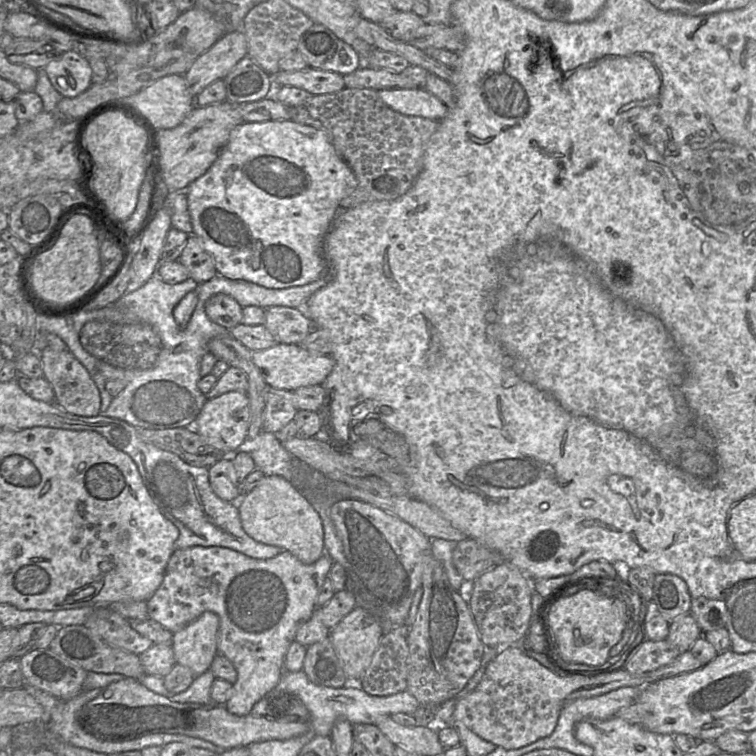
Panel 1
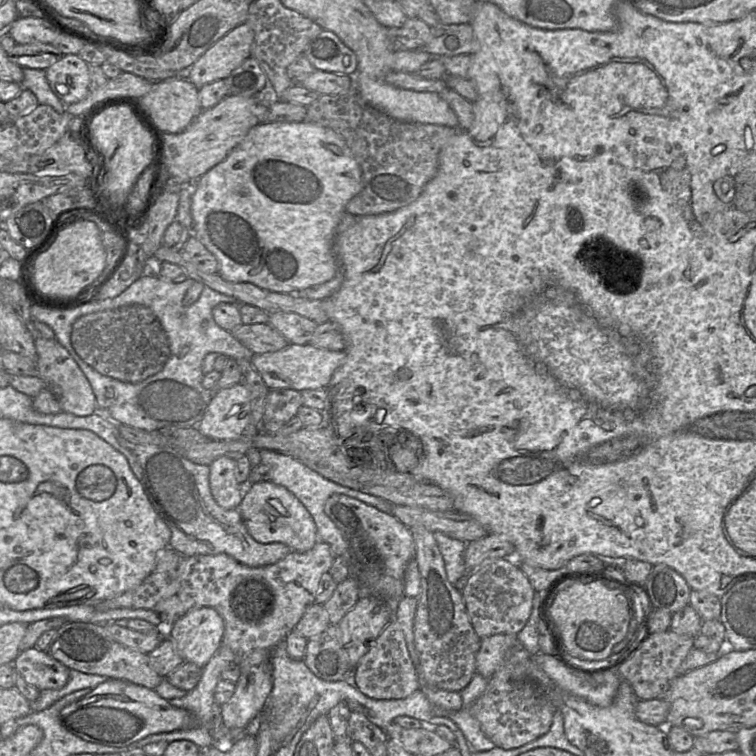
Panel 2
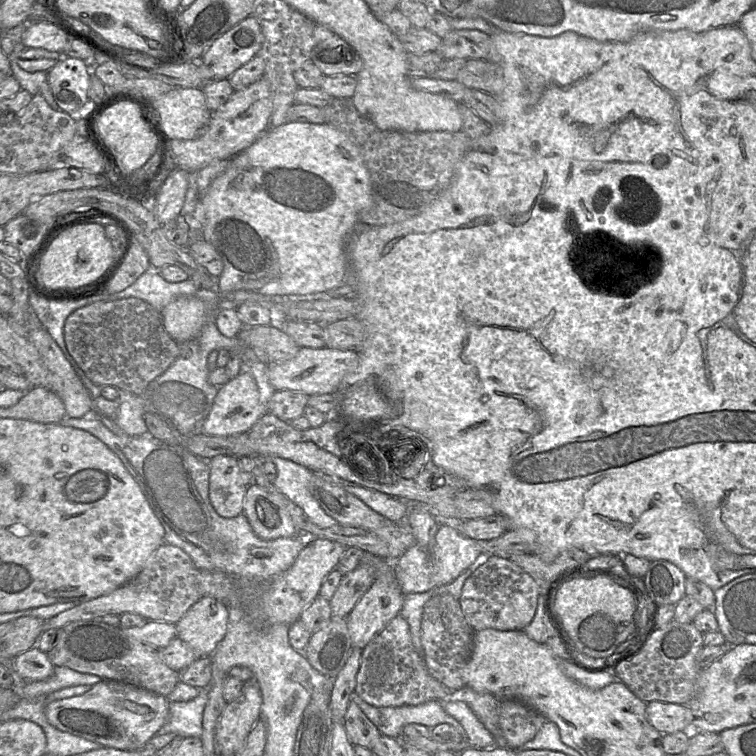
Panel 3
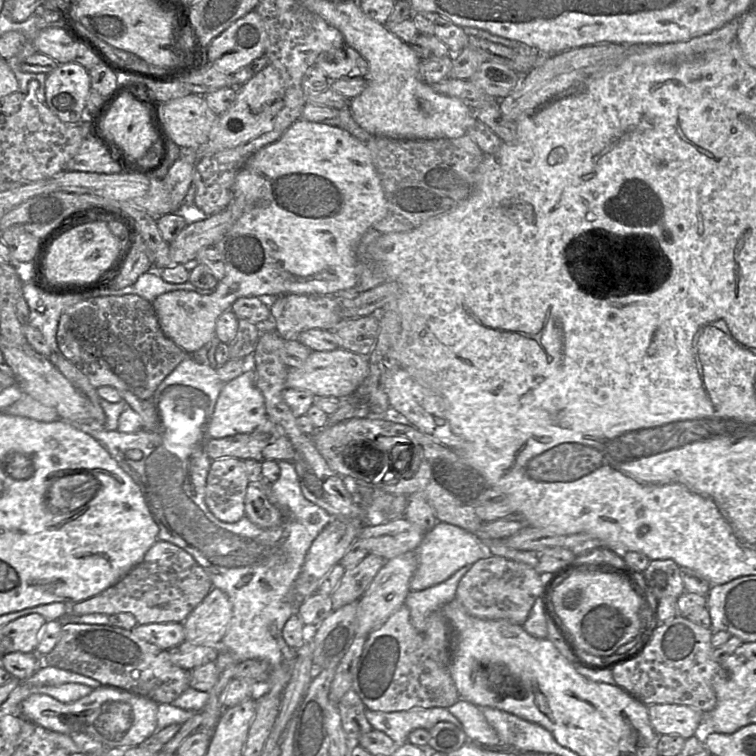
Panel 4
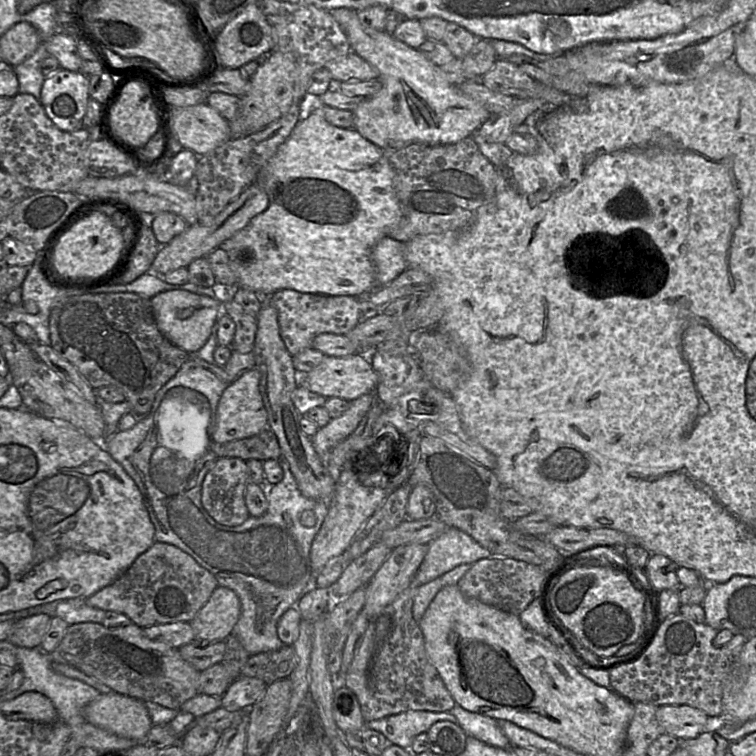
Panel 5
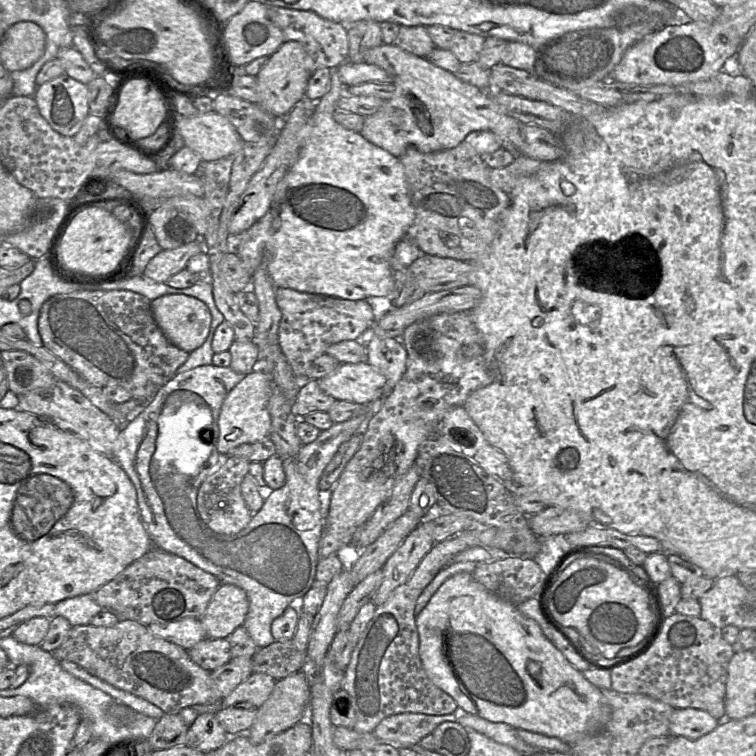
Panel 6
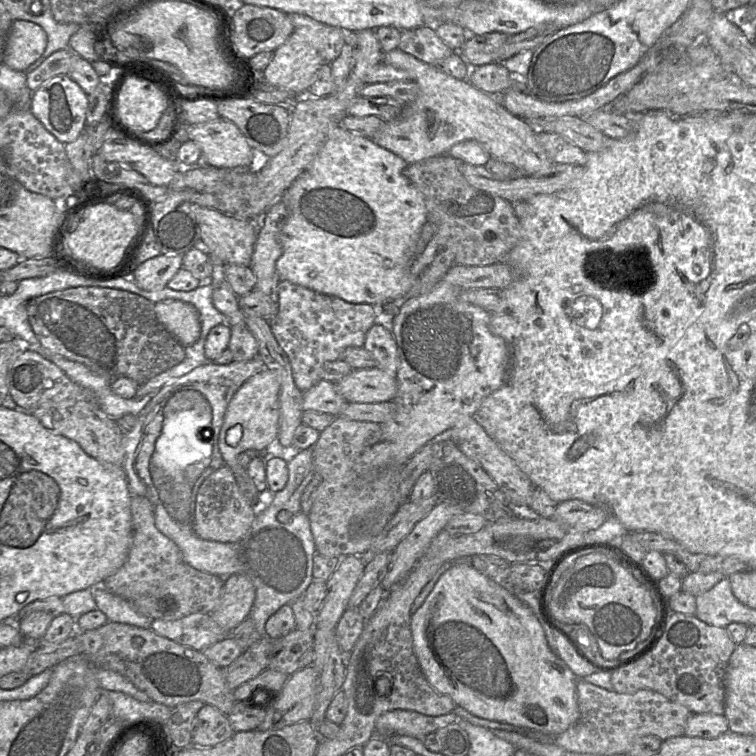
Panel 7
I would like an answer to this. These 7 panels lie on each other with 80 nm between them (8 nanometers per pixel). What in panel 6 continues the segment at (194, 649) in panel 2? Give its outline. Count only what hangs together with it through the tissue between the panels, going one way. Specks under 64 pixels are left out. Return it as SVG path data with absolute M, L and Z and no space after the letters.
M221 584L200 617L207 638L227 638L243 625L248 608L248 597L243 589Z

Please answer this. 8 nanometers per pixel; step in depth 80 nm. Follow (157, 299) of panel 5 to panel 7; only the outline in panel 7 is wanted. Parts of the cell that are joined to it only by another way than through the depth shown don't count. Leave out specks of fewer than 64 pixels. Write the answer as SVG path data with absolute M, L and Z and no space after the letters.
M164 300L155 303L154 310L160 323L183 347L199 339L199 313L192 304L180 300Z

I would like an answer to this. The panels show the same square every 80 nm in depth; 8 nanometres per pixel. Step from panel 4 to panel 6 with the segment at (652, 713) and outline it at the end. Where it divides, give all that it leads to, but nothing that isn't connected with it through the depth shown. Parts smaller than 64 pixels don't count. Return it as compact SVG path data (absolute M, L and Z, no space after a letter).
M674 708L670 717L670 737L682 736L691 740L710 733L719 721L708 712L694 708Z

